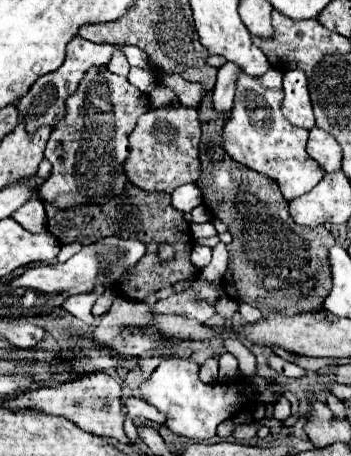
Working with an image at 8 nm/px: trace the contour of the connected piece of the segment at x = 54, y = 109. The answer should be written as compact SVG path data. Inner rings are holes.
M75 36L73 42L67 44L67 58L61 64L61 68L57 68L51 74L41 76L31 86L29 94L25 94L17 102L17 110L25 118L25 126L31 132L37 130L39 126L55 126L63 118L63 114L65 114L65 98L69 98L69 94L73 94L73 90L77 90L77 84L83 78L85 70L89 70L89 66L107 64L111 54L113 54L113 46L109 46L109 44L95 44L95 42L89 42L89 40L81 38L81 36Z

